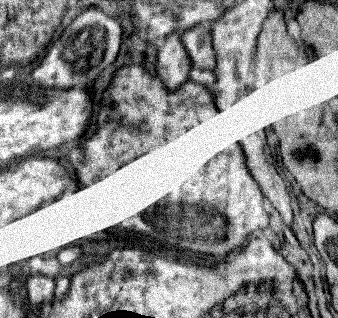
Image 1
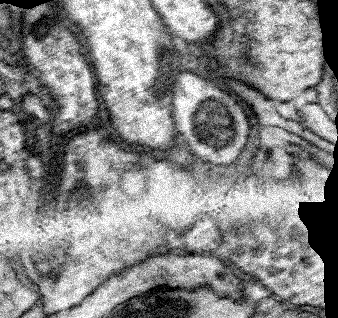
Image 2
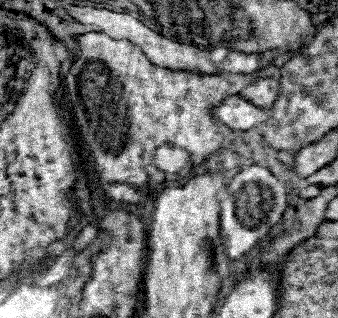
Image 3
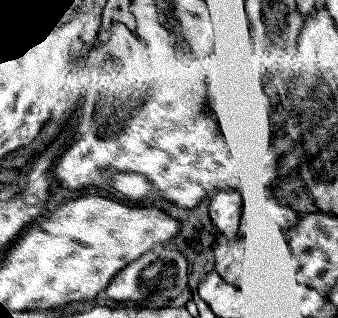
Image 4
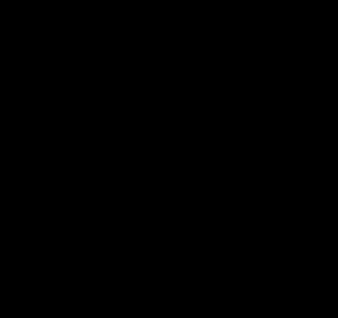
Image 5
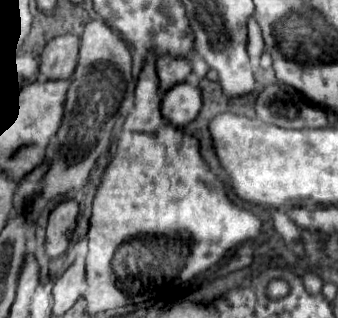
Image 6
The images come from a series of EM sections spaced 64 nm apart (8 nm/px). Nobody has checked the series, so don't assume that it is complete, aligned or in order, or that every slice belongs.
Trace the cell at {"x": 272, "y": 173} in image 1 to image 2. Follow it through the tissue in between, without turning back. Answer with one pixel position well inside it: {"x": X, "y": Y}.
{"x": 197, "y": 271}

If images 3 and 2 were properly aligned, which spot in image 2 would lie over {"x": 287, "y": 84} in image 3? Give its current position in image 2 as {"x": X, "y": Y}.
{"x": 234, "y": 241}

